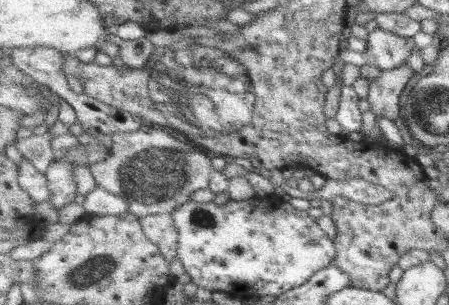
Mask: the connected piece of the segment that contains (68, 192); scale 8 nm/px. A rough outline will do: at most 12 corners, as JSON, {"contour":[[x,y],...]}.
{"contour":[[61,160],[47,168],[58,211],[79,197],[73,162]]}

